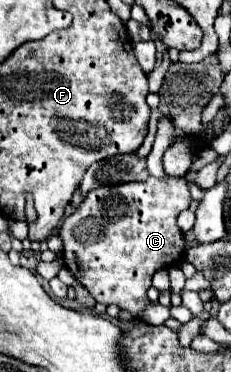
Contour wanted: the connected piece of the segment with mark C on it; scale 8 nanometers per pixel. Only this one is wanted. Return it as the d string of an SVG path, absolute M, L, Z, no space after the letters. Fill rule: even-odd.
M149 176L143 182L129 182L117 186L101 186L85 196L81 206L63 220L59 236L63 240L63 262L65 268L93 294L93 298L105 306L117 304L121 310L129 312L135 320L151 304L147 300L147 290L151 288L151 278L157 270L169 268L185 254L183 232L177 226L177 214L187 210L191 204L191 194L187 190L185 178L159 180Z

